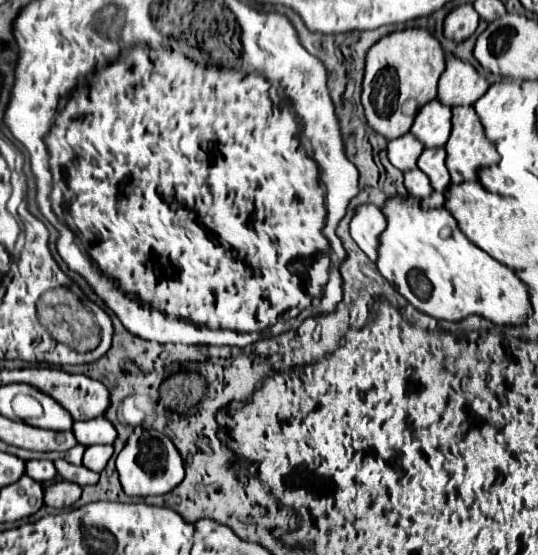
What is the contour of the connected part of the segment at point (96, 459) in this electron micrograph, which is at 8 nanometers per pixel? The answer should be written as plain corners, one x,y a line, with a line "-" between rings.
91,445
85,449
83,465
95,473
101,473
113,455
113,445

